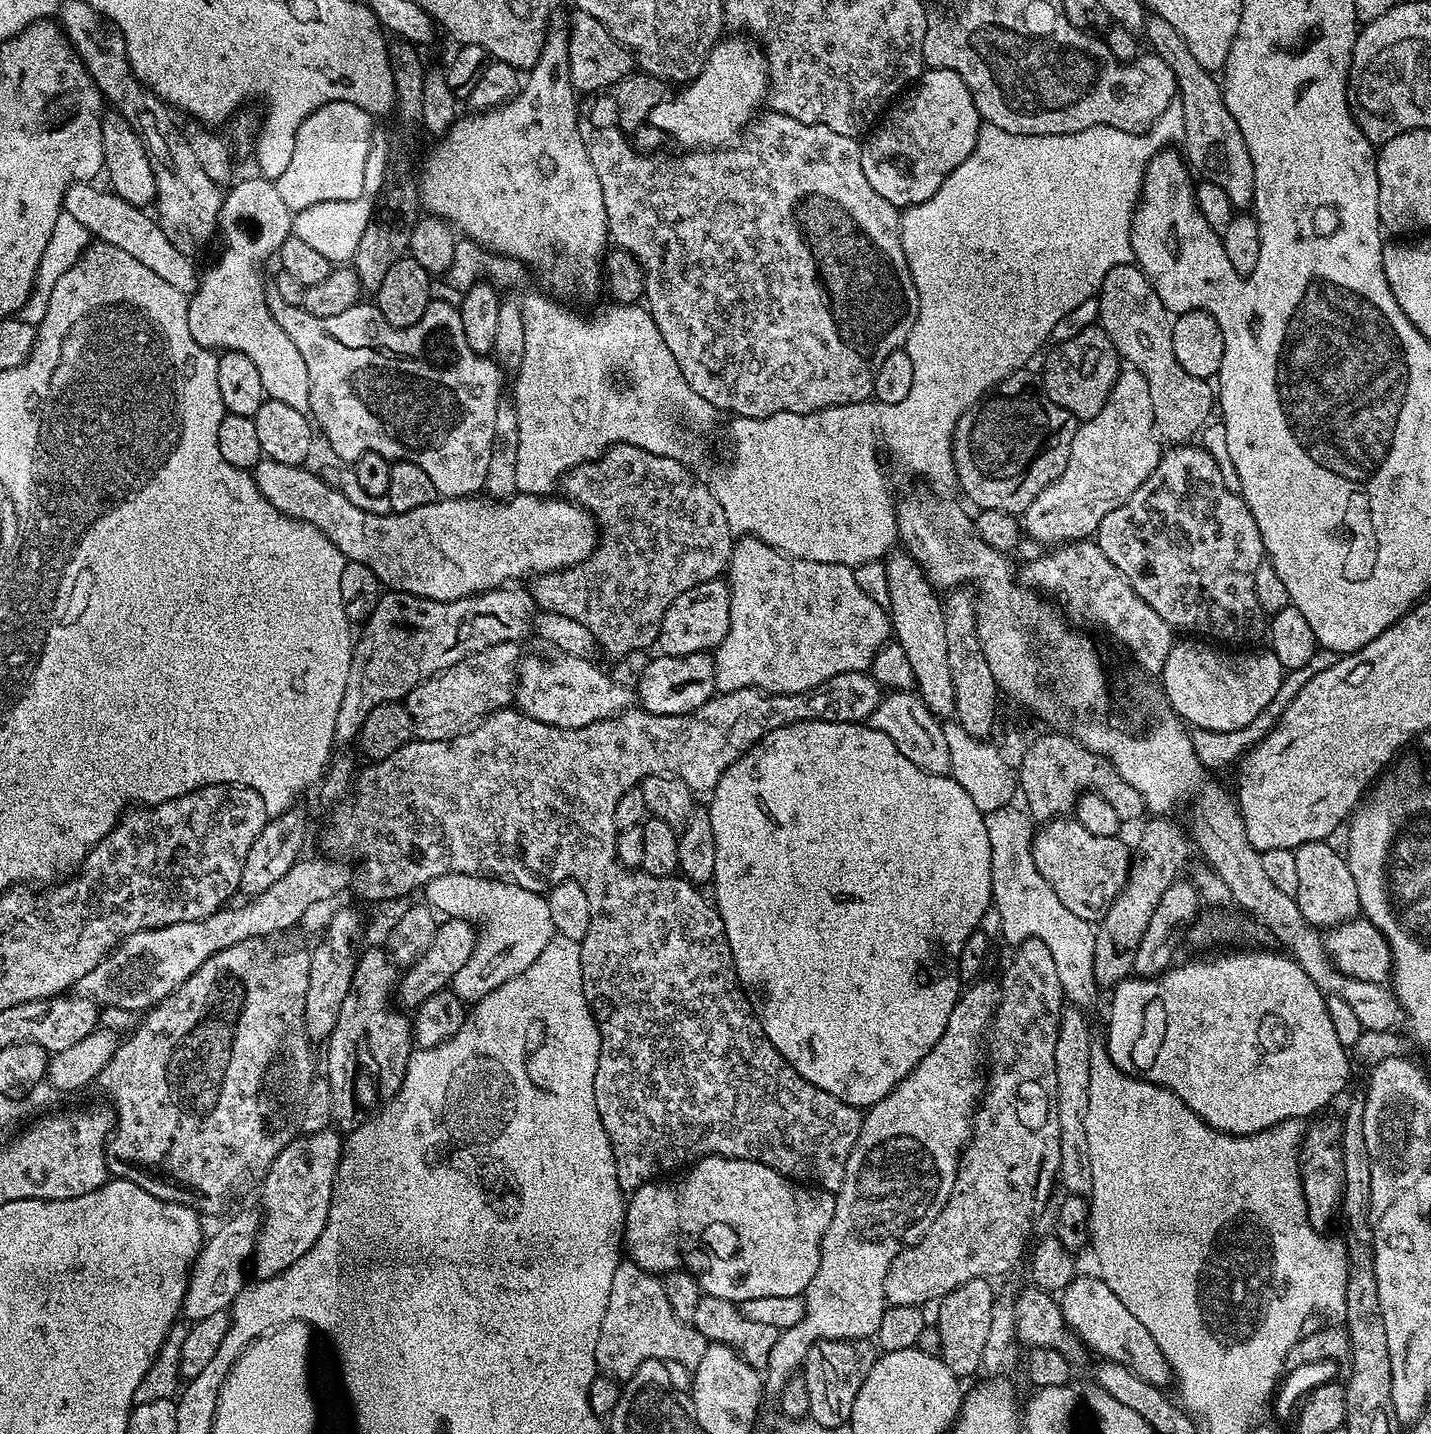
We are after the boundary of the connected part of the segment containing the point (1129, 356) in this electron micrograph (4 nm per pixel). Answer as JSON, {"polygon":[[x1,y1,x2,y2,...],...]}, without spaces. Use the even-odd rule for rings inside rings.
{"polygon":[[1135,263,1119,264,1106,274,1098,293,1100,301,1099,327,1106,330,1106,334,1114,342,1117,352,1131,367,1136,368,1146,378,1146,386,1150,386,1150,402,1154,402,1154,422,1161,441,1172,446,1184,446,1209,423,1211,412,1214,412,1214,388,1209,381,1194,378,1178,366,1178,358,1174,356,1174,342,1172,341,1172,321,1164,300,1158,298,1154,286,1146,278,1146,274]]}

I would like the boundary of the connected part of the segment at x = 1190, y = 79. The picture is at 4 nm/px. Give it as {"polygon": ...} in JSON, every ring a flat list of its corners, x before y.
{"polygon":[[1155,14,1151,15,1145,21,1143,33,1144,36,1147,36,1148,42,1152,46,1151,51,1162,58,1170,66,1170,70,1174,71,1177,93,1179,94,1178,99,1183,112,1184,135,1182,137,1182,145,1184,144,1186,148,1186,150,1184,149,1184,156,1187,163,1195,170,1197,175,1200,175,1205,180,1214,182,1215,185,1225,190,1233,209,1240,212,1249,209,1254,202,1254,174,1256,171,1250,159,1250,152,1246,148,1245,138,1242,137,1242,132,1238,129,1234,116,1230,114,1230,110,1223,100,1221,83,1194,58,1194,54,1190,53,1185,39,1165,19]]}

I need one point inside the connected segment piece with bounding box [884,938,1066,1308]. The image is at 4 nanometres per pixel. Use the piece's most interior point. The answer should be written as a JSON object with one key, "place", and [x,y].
{"place":[1007,1170]}

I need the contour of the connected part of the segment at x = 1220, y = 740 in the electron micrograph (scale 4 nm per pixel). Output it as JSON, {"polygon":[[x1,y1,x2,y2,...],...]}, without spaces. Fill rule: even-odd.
{"polygon":[[1318,652,1304,666,1287,671,1283,675,1283,680,1278,692,1276,692,1276,696,1274,696,1267,708,1262,710,1261,714,1248,723,1244,729,1239,729,1238,731,1214,731,1212,729,1194,728,1191,731,1191,742,1194,744,1194,752,1198,756,1198,760,1202,762,1205,769,1222,768,1232,762,1234,764,1239,761,1249,748,1260,741,1274,727,1277,720,1285,712,1286,706,1290,704,1295,694,1298,694,1298,691,1302,690,1303,686,1306,686,1306,682,1310,682,1310,679,1314,678,1315,674,1328,670,1337,659,1335,653]]}

